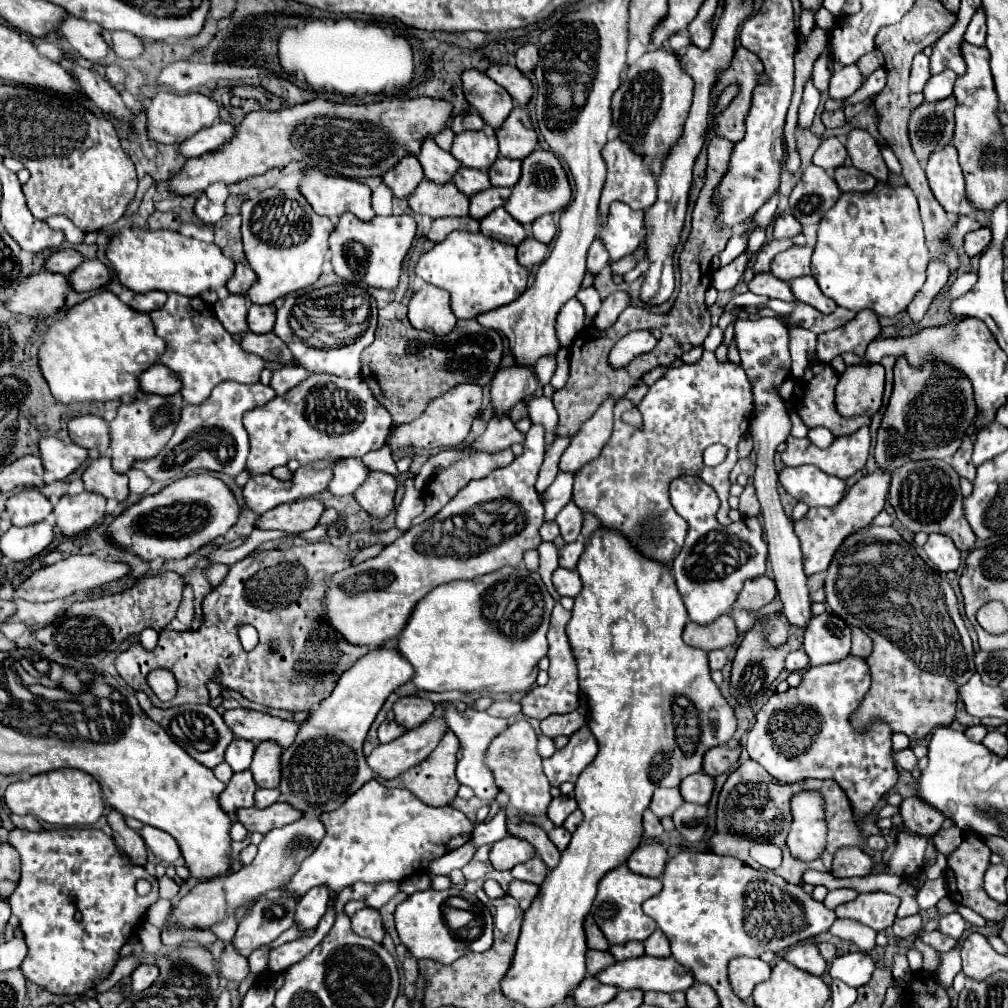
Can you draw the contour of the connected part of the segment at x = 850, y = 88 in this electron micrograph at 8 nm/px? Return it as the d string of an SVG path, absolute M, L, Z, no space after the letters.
M846 65L838 71L832 73L832 79L830 79L830 97L834 99L846 99L850 97L858 87L862 85L862 75L858 71L856 65Z

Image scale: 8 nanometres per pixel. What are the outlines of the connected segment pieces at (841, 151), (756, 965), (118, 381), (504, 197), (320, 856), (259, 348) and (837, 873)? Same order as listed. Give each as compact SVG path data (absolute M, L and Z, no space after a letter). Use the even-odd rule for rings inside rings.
M828 137L822 139L818 151L814 153L814 163L826 171L834 171L846 161L846 157L848 157L846 147L836 137Z
M736 957L728 965L728 977L734 993L744 1001L752 995L754 985L768 981L772 975L772 967L764 963L762 959L750 959L750 957Z
M100 291L74 305L50 325L46 341L40 347L40 369L54 399L60 403L106 403L124 395L138 399L142 393L138 377L160 363L164 349L164 339L154 333L154 325L146 313L134 311L112 291Z
M490 187L482 193L476 193L470 199L470 215L480 221L482 217L492 213L494 209L502 207L508 201L510 193L512 193L512 189L508 189L508 187Z
M376 779L360 787L352 797L348 797L348 801L340 809L332 813L322 813L320 819L326 825L326 837L322 839L318 849L308 859L304 859L298 873L292 875L290 885L284 885L284 891L294 893L298 897L302 897L306 891L310 891L316 885L328 885L330 895L334 899L338 891L342 891L344 887L356 881L364 881L364 883L400 881L412 873L424 873L432 859L442 857L444 853L456 847L462 847L472 835L472 823L462 811L450 805L446 807L424 805L408 789L388 789L380 785Z
M248 331L242 337L242 347L250 353L260 355L264 361L272 361L272 363L280 363L280 365L288 365L292 361L290 349L274 333L256 335L256 333Z
M842 847L836 851L834 865L832 865L832 875L834 877L856 877L856 875L870 875L874 869L876 861L862 853L856 847Z

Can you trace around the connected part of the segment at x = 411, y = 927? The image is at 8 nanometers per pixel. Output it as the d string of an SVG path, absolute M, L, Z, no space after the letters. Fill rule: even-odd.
M446 889L446 891L420 891L410 895L406 901L402 901L396 907L396 931L400 941L406 945L406 949L416 957L416 959L434 959L440 961L444 965L454 963L458 957L470 953L470 951L486 951L492 945L492 915L490 911L476 899L476 895L470 895L466 891L460 889ZM450 897L462 897L470 903L470 913L472 919L462 925L462 927L454 927L444 913L444 905L448 903Z

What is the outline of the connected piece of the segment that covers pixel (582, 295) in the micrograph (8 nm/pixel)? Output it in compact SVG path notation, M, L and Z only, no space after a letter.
M588 287L588 289L578 291L576 297L578 297L580 303L586 307L586 315L588 315L588 319L590 319L590 323L592 323L594 315L596 315L598 309L600 309L600 301L602 301L600 295L598 295L598 291L596 291L594 287Z

